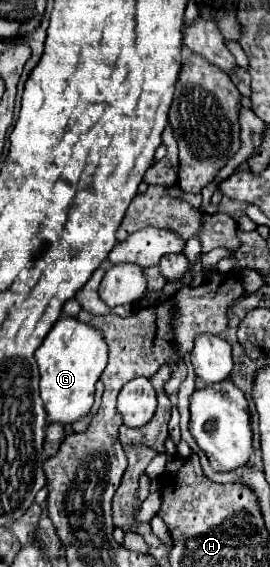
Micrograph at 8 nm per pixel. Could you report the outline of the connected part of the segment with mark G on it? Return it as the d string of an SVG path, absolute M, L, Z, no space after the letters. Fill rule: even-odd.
M61 316L37 348L35 358L41 372L41 400L45 404L47 422L67 426L85 418L93 406L95 382L107 366L107 344L103 342L101 332L79 320Z

